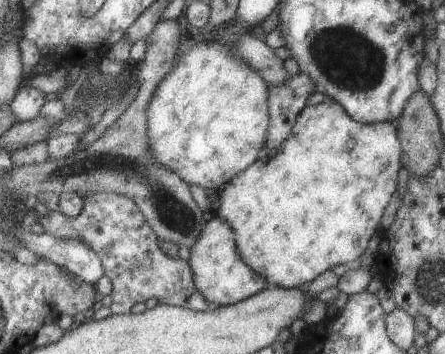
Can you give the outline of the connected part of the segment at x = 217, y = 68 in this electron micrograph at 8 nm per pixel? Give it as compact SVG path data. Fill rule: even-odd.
M218 35L195 43L191 49L182 53L176 65L173 65L171 71L158 83L153 97L149 100L146 107L146 146L150 156L156 161L156 164L170 169L171 172L177 173L187 185L195 184L201 186L214 194L222 183L228 182L234 175L249 167L253 161L258 159L258 153L261 148L265 147L265 132L269 123L268 112L268 83L252 68L249 67L241 58L230 54L227 46L218 44L216 40Z

